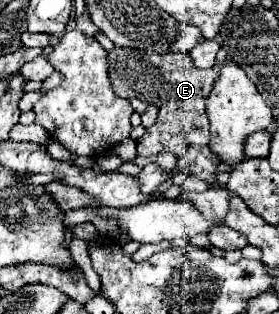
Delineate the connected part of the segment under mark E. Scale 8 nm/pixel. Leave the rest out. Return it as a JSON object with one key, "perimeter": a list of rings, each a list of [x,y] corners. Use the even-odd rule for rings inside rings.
{"perimeter":[[[112,49],[108,53],[110,77],[118,97],[138,97],[150,101],[160,109],[156,123],[146,129],[146,133],[136,141],[138,155],[154,157],[162,151],[174,153],[180,161],[180,169],[186,173],[200,175],[208,185],[218,185],[218,157],[210,153],[208,139],[208,117],[206,117],[206,97],[218,79],[218,65],[210,71],[196,69],[190,53],[142,53],[136,49]]]}

